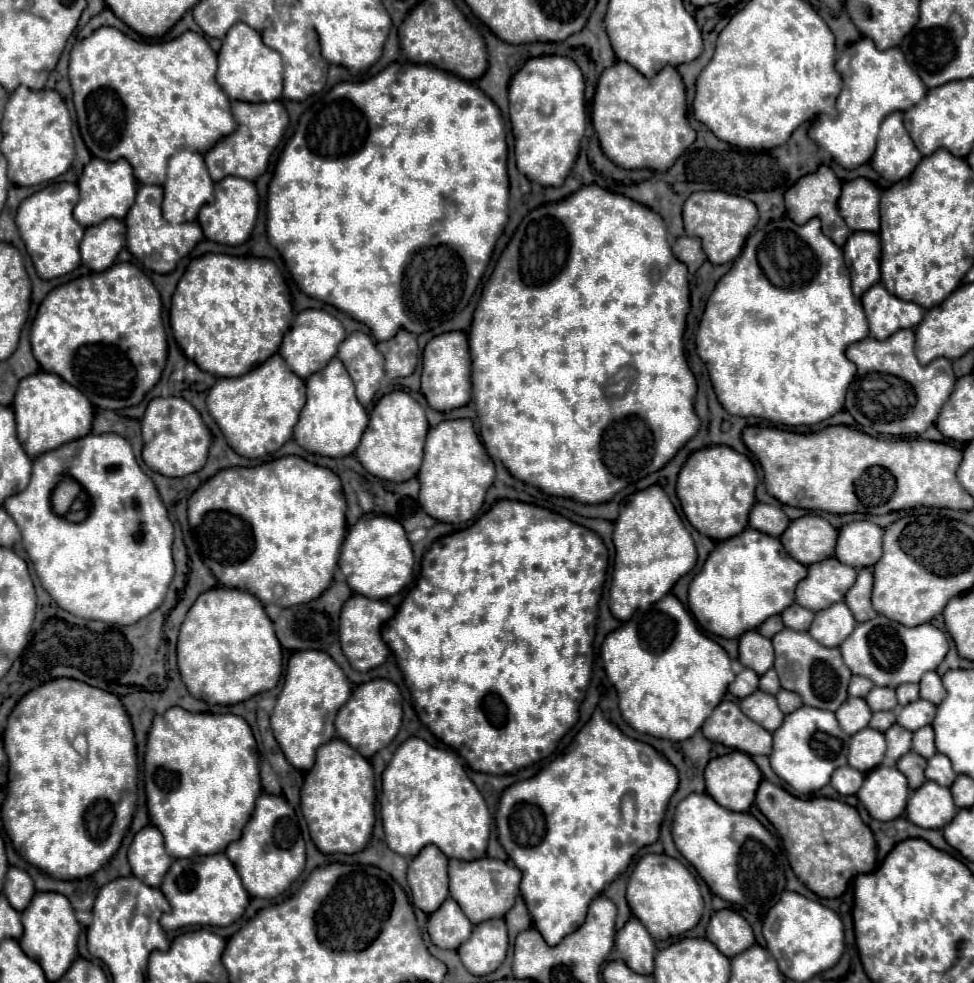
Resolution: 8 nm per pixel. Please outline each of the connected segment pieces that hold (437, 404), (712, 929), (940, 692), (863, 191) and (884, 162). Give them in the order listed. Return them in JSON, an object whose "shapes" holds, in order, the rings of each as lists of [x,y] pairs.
{"shapes":[[[[450,331],[430,339],[422,355],[422,393],[428,405],[436,411],[452,411],[464,407],[470,401],[470,389],[468,335],[462,331]]],[[[722,909],[712,915],[706,929],[706,939],[712,941],[726,957],[734,957],[754,945],[752,927],[732,909]]],[[[936,671],[924,673],[924,677],[920,681],[920,697],[938,705],[944,699],[944,695],[946,695],[946,691],[944,691],[944,685],[942,685],[942,679],[938,677],[938,673]]],[[[858,177],[854,181],[844,183],[840,195],[840,215],[844,217],[846,225],[852,231],[870,231],[878,233],[880,229],[880,189],[864,179]]],[[[890,113],[880,127],[876,153],[870,161],[874,171],[884,179],[896,183],[912,175],[916,165],[920,163],[922,155],[916,151],[908,131],[902,123],[902,113]]]]}

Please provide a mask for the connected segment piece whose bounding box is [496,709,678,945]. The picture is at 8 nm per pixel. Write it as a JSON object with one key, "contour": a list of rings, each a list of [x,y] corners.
{"contour":[[[596,709],[590,717],[590,721],[580,729],[578,734],[574,737],[571,744],[557,759],[554,759],[544,771],[540,771],[536,777],[532,779],[526,779],[526,781],[520,781],[512,787],[508,787],[502,797],[500,797],[500,803],[498,803],[498,811],[496,811],[496,827],[498,827],[498,839],[504,847],[504,851],[508,853],[508,857],[512,859],[512,863],[522,871],[522,883],[520,883],[520,891],[522,891],[522,897],[526,901],[526,907],[534,919],[534,927],[540,931],[540,935],[544,937],[544,941],[548,945],[556,945],[560,943],[566,935],[574,933],[582,923],[584,923],[584,917],[586,917],[586,911],[588,911],[588,905],[594,897],[598,897],[602,893],[602,889],[612,883],[616,879],[616,875],[620,875],[632,861],[632,857],[646,845],[654,843],[658,839],[658,833],[660,833],[660,825],[662,825],[662,819],[664,819],[664,813],[666,813],[666,807],[668,807],[668,801],[672,797],[672,793],[676,791],[678,787],[678,771],[676,767],[664,757],[660,755],[654,747],[642,743],[642,741],[636,741],[636,739],[630,739],[626,737],[614,723],[606,721],[602,711]]]}

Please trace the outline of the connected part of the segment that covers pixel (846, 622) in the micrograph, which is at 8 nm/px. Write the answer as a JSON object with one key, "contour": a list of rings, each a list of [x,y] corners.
{"contour":[[[834,603],[832,607],[818,611],[812,621],[810,635],[824,647],[838,647],[856,627],[856,619],[846,603]]]}

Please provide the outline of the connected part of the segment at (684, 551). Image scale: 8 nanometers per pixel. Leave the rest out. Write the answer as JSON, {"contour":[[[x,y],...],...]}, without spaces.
{"contour":[[[652,485],[628,497],[614,523],[614,575],[610,587],[610,611],[616,619],[628,621],[634,611],[646,609],[670,593],[674,583],[696,565],[696,547],[672,501],[662,487]]]}

